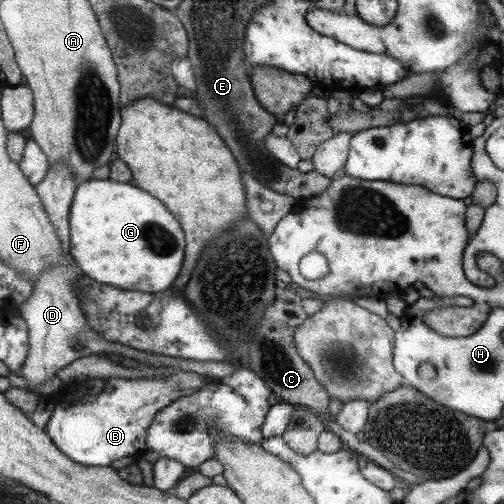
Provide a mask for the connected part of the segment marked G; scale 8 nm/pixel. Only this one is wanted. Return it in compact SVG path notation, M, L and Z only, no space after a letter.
M90 179L79 183L71 206L71 244L70 251L78 266L84 266L86 276L108 286L120 286L122 290L140 290L140 292L162 292L178 278L183 268L184 232L182 224L168 212L168 208L156 200L152 194L110 180Z

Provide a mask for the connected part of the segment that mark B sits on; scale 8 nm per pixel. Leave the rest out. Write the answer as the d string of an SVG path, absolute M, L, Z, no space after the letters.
M181 370L166 379L106 378L104 381L107 382L107 386L104 391L96 397L86 397L82 404L76 404L74 401L67 405L60 400L57 401L45 430L63 454L76 463L82 463L84 466L111 467L114 460L132 455L142 456L147 450L148 428L151 428L152 421L159 416L159 411L176 399L198 393L204 386L211 385L212 380L210 376Z

